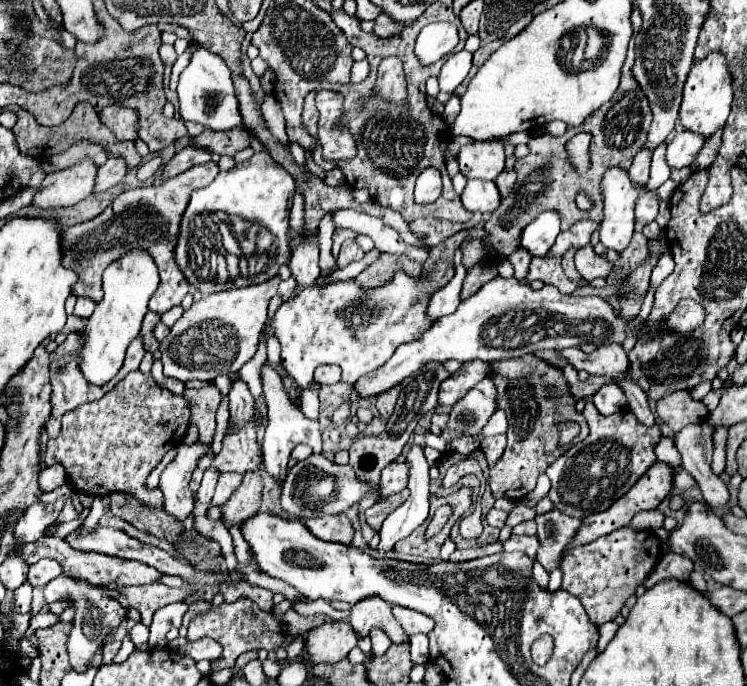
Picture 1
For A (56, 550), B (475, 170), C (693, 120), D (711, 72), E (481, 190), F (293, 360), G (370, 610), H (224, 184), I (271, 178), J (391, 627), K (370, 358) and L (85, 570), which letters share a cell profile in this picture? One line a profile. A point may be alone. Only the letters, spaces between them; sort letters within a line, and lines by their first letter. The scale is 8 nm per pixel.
A L
B
C D
E
F K
G J
H I

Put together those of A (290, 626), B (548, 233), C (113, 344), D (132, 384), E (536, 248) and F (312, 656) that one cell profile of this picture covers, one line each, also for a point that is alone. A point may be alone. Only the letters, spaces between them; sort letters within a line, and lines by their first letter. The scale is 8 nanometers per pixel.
A
B E
C
D
F

